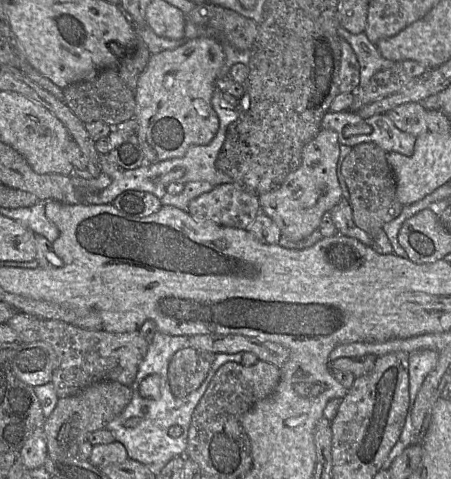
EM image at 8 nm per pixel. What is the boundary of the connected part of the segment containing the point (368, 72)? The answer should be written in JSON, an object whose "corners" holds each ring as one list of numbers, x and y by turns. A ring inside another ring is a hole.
{"corners":[[338,26,339,36,348,42,355,52,360,66,360,81,358,88,368,85,372,76,381,70,390,69,395,62,384,58,376,45,373,44,367,35,362,32,352,34]]}

